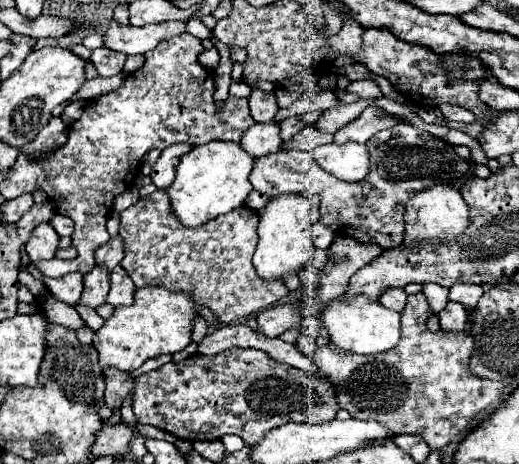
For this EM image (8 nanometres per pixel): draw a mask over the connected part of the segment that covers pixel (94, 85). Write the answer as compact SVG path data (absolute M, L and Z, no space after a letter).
M121 72L121 74L111 76L111 78L99 78L99 76L97 76L97 78L93 78L93 80L87 80L87 82L83 84L83 88L79 90L79 94L75 94L71 100L68 100L65 104L61 104L61 106L57 106L57 108L53 110L53 117L60 117L63 113L63 109L78 99L91 100L91 98L95 98L95 96L101 96L101 94L105 94L105 92L115 90L115 88L123 82L125 76L127 76L127 74Z

